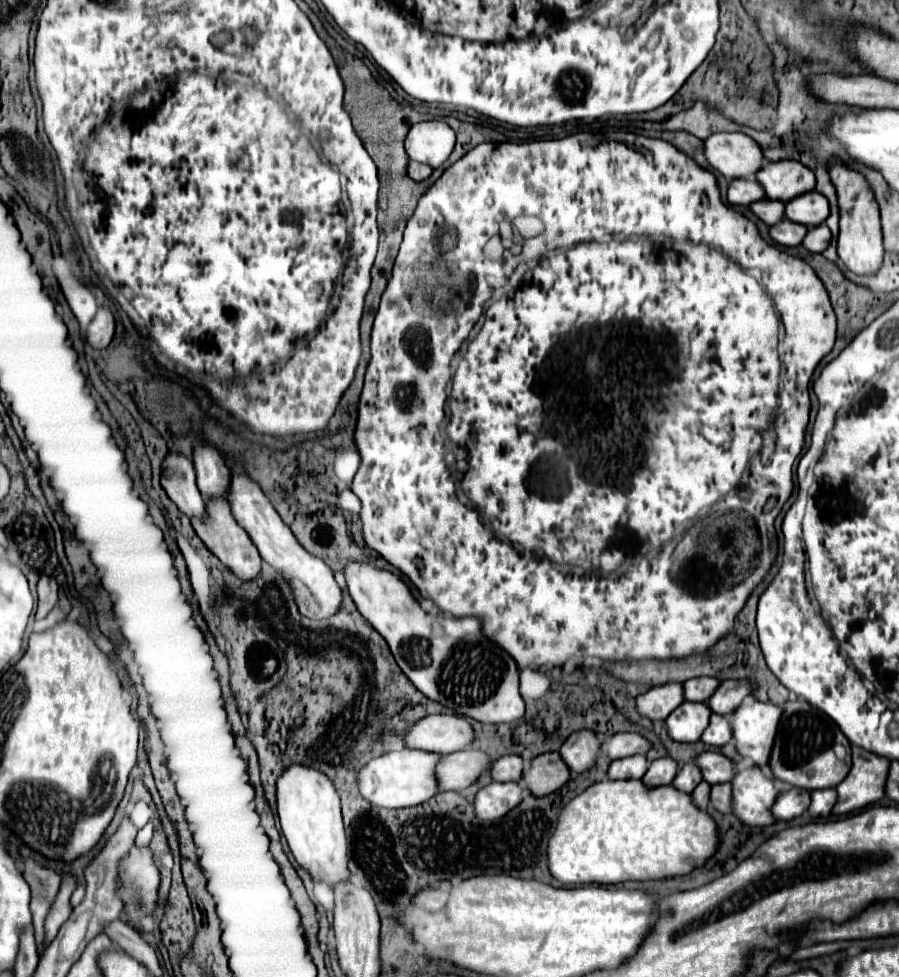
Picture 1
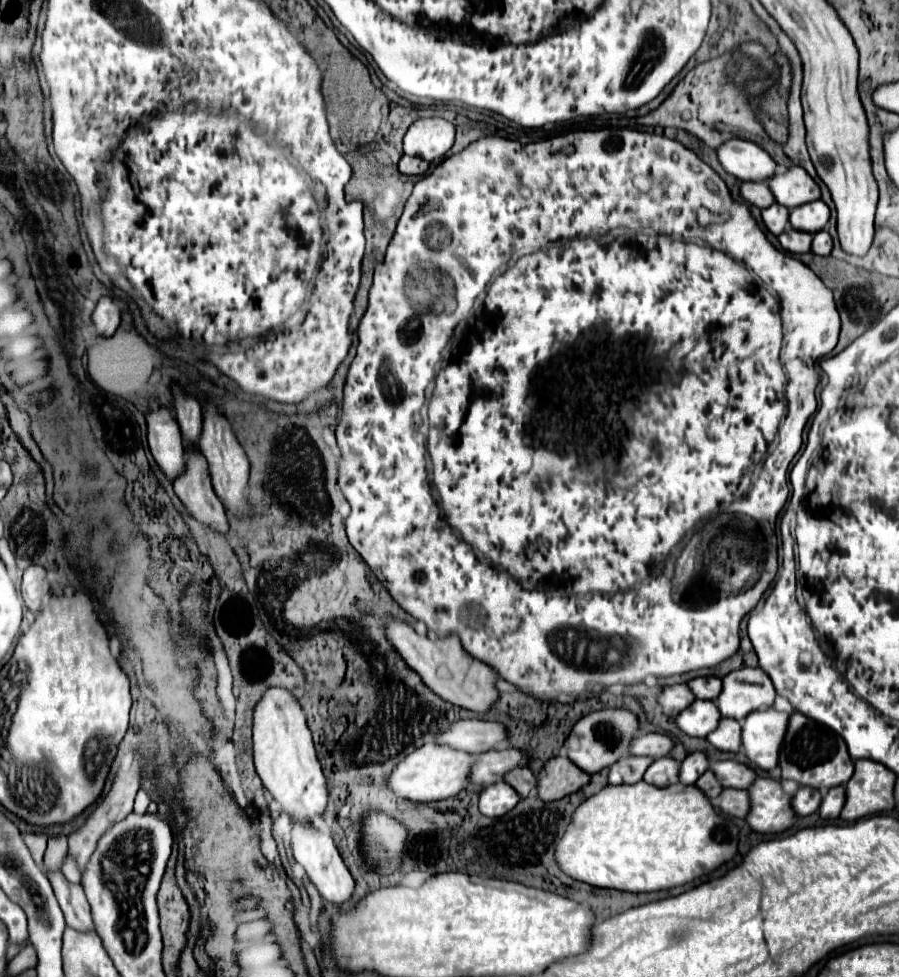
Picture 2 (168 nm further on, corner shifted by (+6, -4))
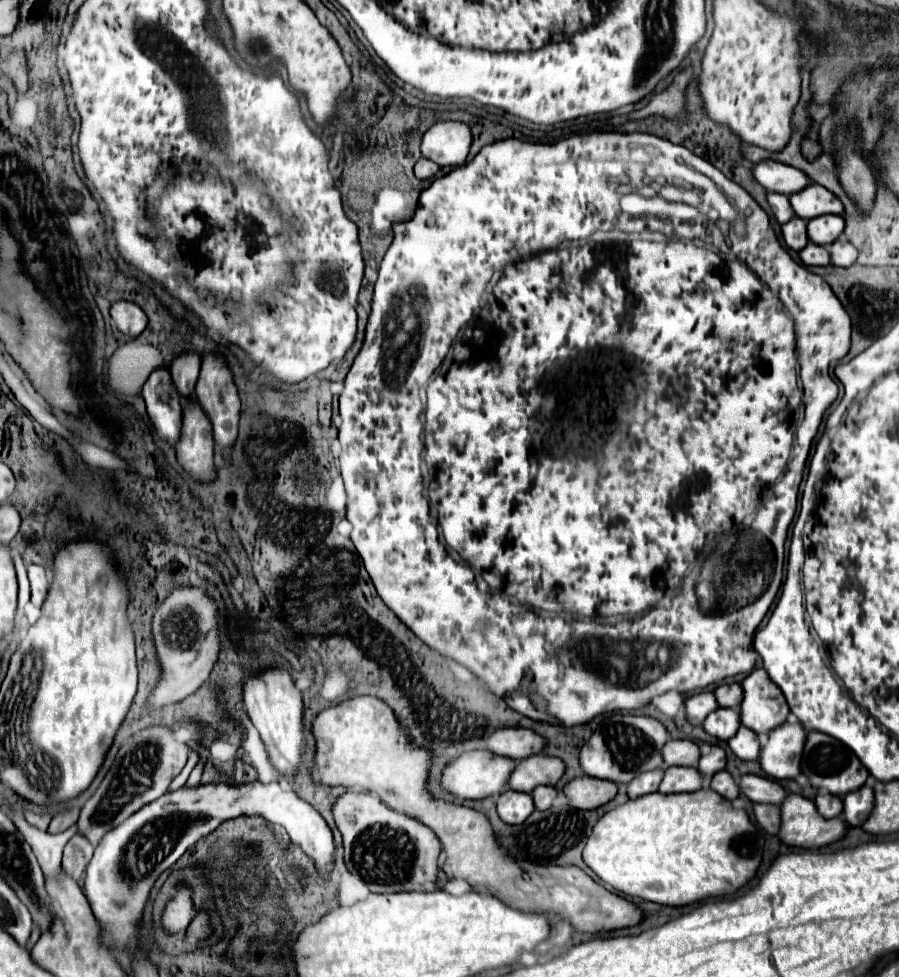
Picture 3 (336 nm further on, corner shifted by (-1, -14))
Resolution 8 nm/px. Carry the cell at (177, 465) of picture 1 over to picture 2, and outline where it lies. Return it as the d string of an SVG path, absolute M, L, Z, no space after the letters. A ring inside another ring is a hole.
M149 408L147 418L147 440L149 450L161 470L175 480L185 464L185 448L177 420L169 408Z

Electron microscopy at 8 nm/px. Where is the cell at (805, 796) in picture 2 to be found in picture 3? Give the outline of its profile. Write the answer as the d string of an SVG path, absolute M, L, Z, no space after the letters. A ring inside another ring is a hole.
M816 796L816 808L824 818L836 818L842 814L842 800L838 796Z

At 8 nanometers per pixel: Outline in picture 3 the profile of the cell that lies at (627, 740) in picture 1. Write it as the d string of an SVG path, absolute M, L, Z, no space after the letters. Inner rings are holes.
M668 740L662 748L664 768L668 766L692 766L700 758L700 750L692 740Z

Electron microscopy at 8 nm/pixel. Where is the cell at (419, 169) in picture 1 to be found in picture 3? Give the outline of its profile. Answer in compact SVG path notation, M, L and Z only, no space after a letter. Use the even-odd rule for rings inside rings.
M420 158L420 160L416 162L416 166L414 166L414 174L416 174L416 178L420 178L420 180L432 178L438 170L440 170L440 166L434 164L432 160L426 160L426 158Z

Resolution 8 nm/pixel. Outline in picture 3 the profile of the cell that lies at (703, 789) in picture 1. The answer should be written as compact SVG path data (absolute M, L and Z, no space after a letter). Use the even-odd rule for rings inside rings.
M726 770L716 772L716 774L712 776L710 788L712 788L714 792L718 792L720 796L724 796L726 800L734 800L734 798L738 796L738 784L734 782L734 778L732 778Z

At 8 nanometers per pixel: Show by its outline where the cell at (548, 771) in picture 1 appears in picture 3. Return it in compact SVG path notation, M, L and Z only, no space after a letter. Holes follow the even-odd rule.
M590 776L574 778L564 786L568 804L572 804L572 808L580 808L580 810L592 810L592 808L606 804L608 800L612 800L616 796L616 790L618 790L618 786L614 782L598 780L598 778L590 778Z

